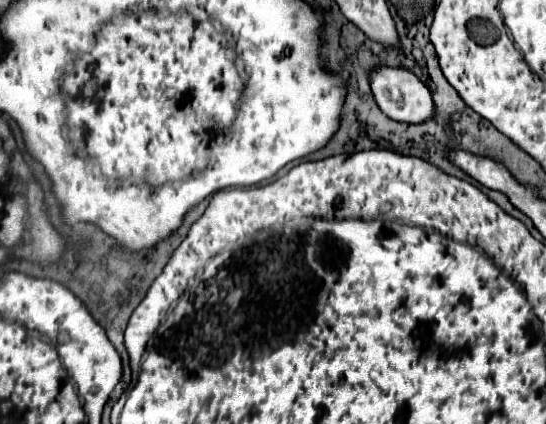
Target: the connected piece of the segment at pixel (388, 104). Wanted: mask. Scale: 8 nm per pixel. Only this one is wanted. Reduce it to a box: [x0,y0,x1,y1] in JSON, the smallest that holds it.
[369,66,435,124]

